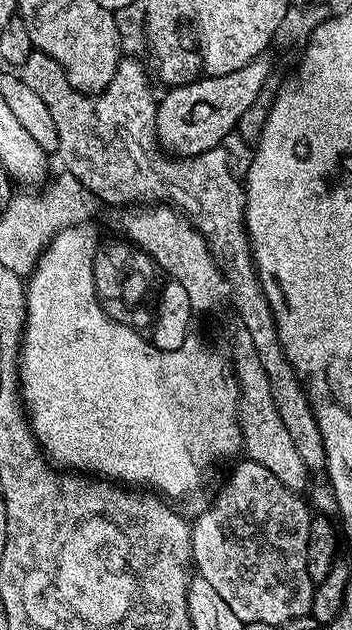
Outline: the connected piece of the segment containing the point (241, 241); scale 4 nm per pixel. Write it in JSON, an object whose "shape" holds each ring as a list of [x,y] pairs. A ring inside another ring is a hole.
{"shape":[[[35,51],[20,66],[23,81],[44,99],[52,120],[56,123],[56,135],[60,135],[58,153],[64,164],[65,172],[70,173],[88,191],[98,196],[99,202],[121,207],[134,207],[139,203],[165,203],[178,212],[183,213],[204,235],[212,255],[218,258],[218,266],[226,276],[230,285],[232,306],[238,312],[241,328],[252,335],[252,343],[256,343],[256,355],[260,355],[260,363],[268,375],[268,383],[272,383],[272,397],[276,399],[280,419],[284,419],[284,427],[288,427],[288,435],[292,435],[292,443],[296,443],[296,451],[300,451],[300,459],[304,459],[306,468],[311,471],[322,471],[326,468],[326,448],[320,435],[318,420],[314,414],[314,406],[310,404],[310,395],[303,378],[292,367],[288,355],[280,341],[276,329],[276,319],[272,307],[268,303],[268,295],[260,281],[258,268],[254,262],[254,252],[250,246],[250,236],[246,230],[246,191],[243,182],[230,170],[230,157],[225,148],[219,147],[212,151],[204,151],[195,157],[173,157],[158,143],[156,127],[156,111],[158,101],[156,93],[150,90],[150,81],[146,78],[146,69],[138,61],[123,59],[118,63],[118,70],[108,83],[108,87],[100,93],[80,93],[68,83],[66,72],[47,53]]]}

